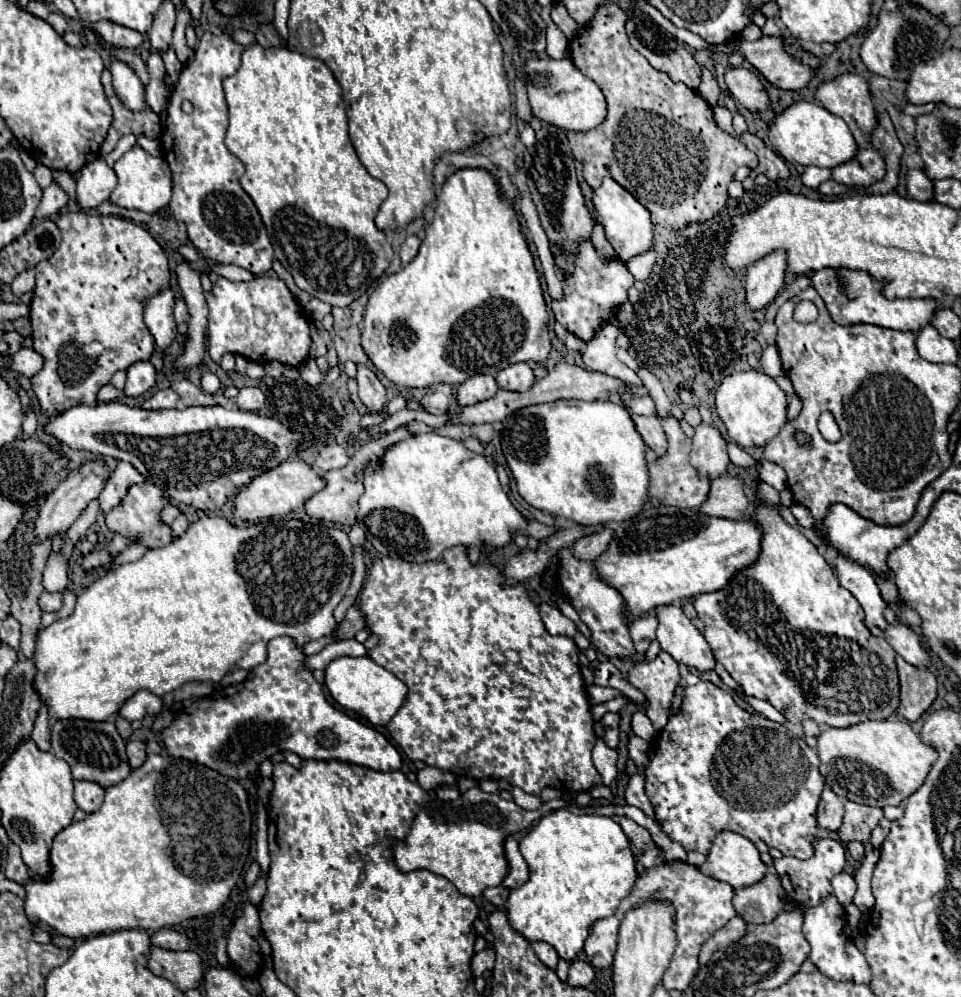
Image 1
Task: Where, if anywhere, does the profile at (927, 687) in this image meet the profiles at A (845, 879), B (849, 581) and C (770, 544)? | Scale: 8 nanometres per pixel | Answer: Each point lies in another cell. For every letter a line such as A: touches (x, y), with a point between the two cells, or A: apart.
A: apart
B: apart
C: touches (898, 683)

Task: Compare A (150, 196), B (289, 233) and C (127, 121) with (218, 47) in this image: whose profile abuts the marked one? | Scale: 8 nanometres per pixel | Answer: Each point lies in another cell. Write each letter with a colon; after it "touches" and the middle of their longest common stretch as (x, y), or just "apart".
A: touches (168, 166)
B: touches (240, 158)
C: touches (162, 127)

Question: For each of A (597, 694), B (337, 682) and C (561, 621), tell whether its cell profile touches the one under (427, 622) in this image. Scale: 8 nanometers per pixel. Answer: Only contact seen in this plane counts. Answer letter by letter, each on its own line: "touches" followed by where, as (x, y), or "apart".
A: touches (587, 694)
B: touches (397, 677)
C: touches (548, 630)

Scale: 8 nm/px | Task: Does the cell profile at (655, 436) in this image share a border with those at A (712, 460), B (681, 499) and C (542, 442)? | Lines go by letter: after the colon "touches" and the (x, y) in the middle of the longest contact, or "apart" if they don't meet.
A: apart
B: touches (664, 434)
C: touches (636, 430)

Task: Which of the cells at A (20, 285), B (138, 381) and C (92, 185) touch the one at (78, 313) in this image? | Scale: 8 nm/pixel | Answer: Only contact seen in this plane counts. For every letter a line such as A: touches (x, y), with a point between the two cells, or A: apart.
A: touches (34, 279)
B: touches (135, 362)
C: touches (85, 209)

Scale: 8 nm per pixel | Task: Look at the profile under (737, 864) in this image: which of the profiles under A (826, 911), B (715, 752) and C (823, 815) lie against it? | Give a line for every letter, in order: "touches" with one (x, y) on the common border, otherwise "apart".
A: apart
B: touches (732, 832)
C: apart

